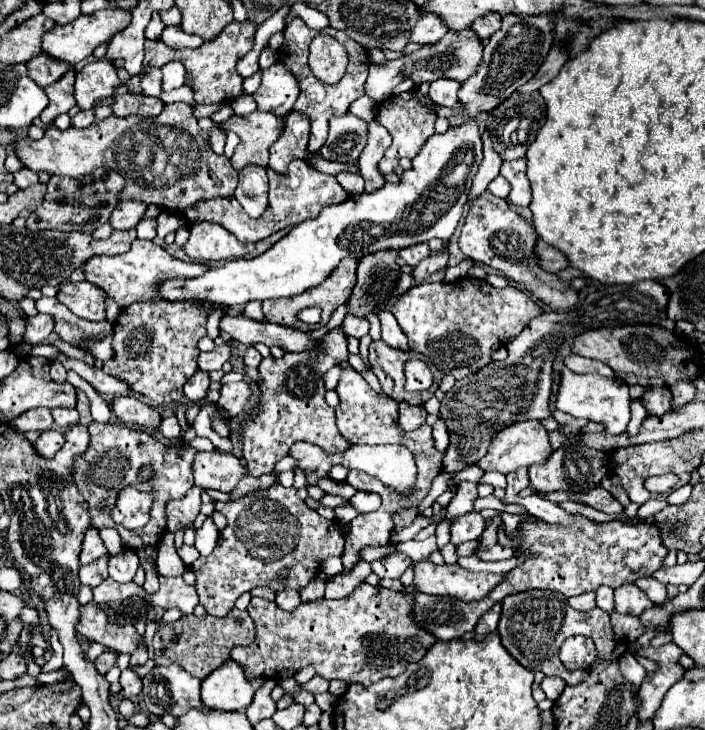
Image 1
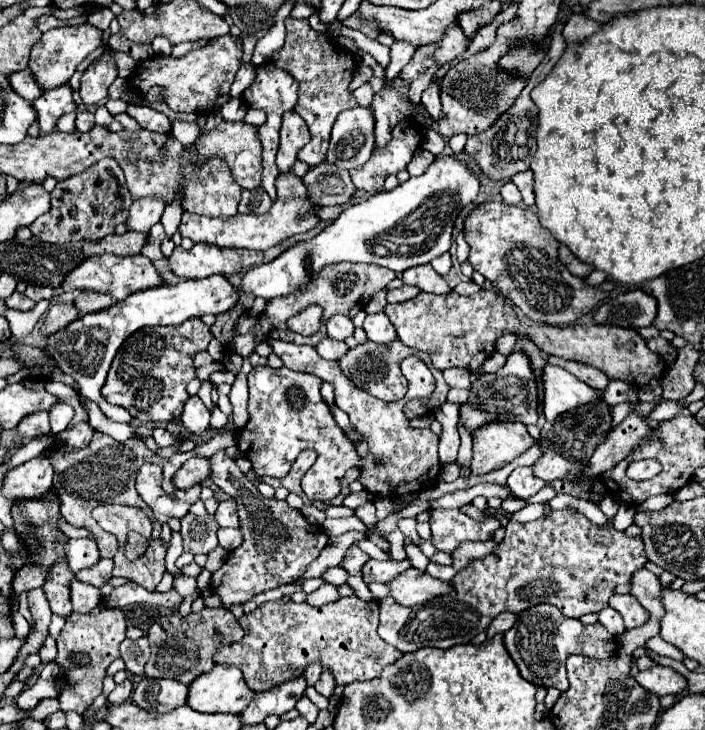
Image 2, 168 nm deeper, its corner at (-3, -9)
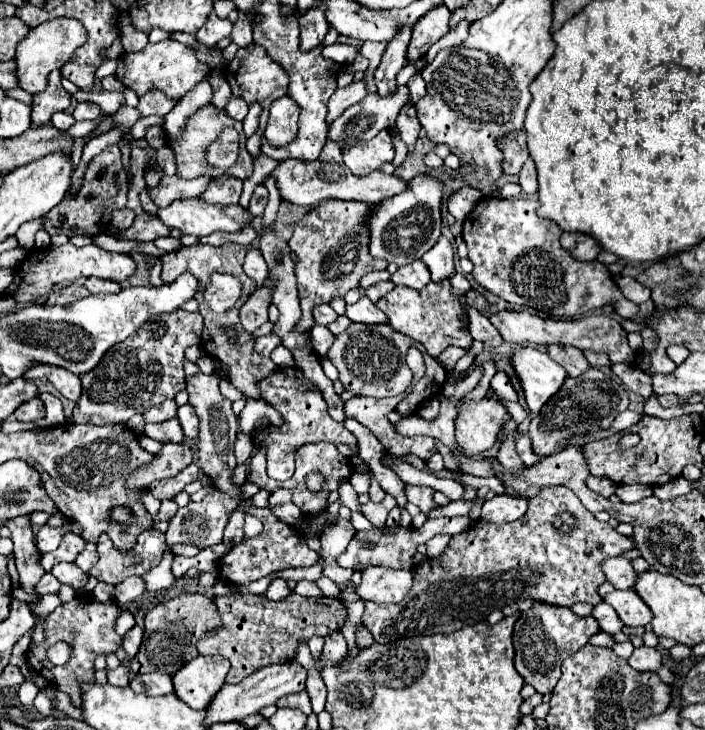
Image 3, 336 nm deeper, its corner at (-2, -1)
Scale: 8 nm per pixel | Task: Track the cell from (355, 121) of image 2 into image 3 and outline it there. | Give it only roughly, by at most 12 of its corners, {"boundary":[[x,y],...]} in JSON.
{"boundary":[[400,85],[390,97],[366,95],[332,123],[340,149],[394,127],[408,101]]}

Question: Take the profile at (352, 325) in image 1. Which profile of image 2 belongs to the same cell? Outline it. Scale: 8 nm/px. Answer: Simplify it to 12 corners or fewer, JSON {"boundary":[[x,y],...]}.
{"boundary":[[331,315],[327,335],[343,341],[353,335],[353,321],[343,315]]}

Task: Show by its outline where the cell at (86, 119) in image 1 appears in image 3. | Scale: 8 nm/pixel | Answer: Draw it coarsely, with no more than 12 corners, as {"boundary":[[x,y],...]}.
{"boundary":[[92,101],[78,103],[72,117],[76,121],[94,121],[100,107]]}

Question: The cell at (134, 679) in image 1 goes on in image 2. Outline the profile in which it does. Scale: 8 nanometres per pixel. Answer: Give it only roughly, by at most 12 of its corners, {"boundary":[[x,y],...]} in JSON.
{"boundary":[[125,679],[109,693],[109,703],[125,703],[133,683]]}

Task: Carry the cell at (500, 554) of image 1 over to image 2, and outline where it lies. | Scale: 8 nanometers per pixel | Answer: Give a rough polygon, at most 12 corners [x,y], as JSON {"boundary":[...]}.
{"boundary":[[495,541],[461,543],[453,553],[453,569],[493,551]]}

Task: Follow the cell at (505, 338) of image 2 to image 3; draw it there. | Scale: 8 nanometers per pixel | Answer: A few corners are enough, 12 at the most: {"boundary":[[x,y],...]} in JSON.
{"boundary":[[528,310],[490,323],[504,341],[572,345],[636,365],[626,331],[610,315],[556,321]]}

